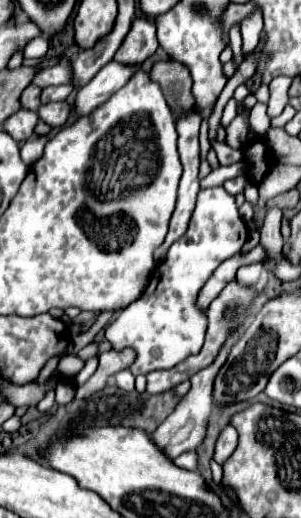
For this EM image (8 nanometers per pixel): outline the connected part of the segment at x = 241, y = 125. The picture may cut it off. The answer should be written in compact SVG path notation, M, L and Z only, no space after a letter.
M250 109L236 115L236 119L226 127L226 143L234 149L242 149L248 141L248 119Z

